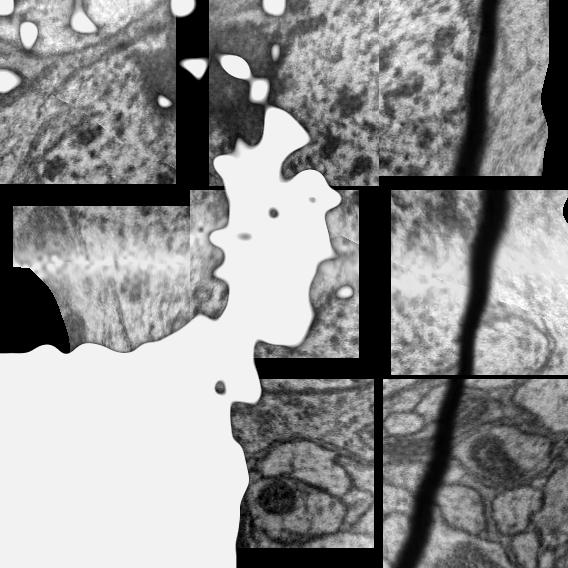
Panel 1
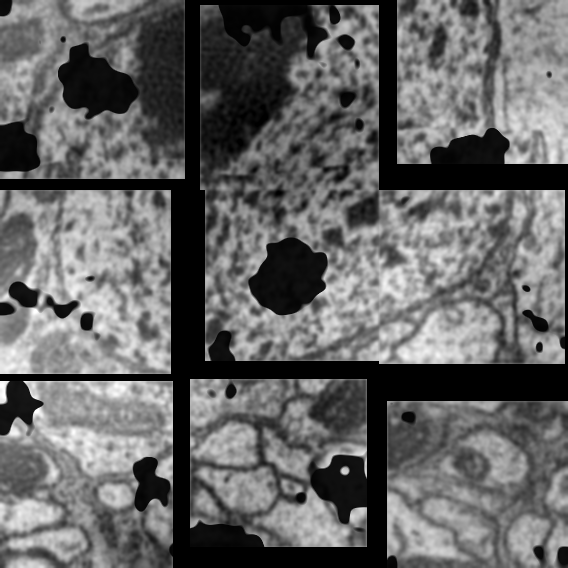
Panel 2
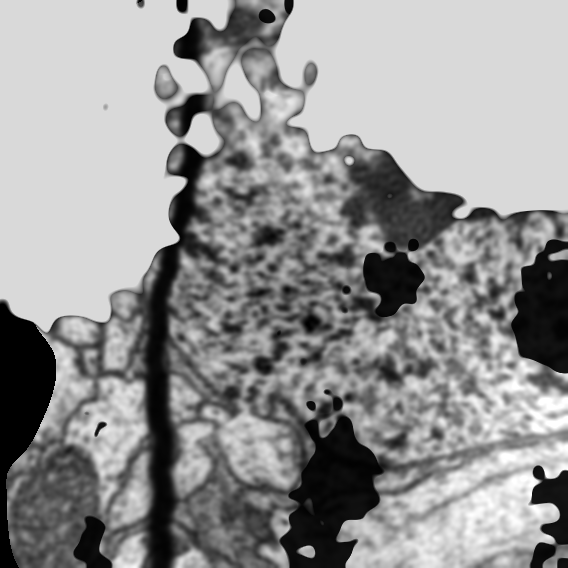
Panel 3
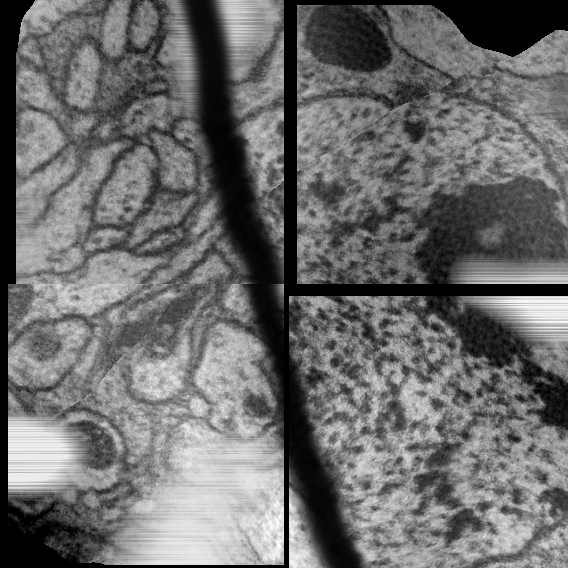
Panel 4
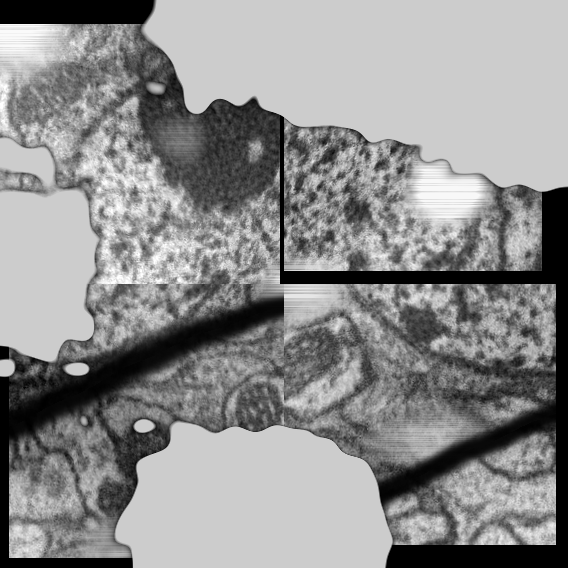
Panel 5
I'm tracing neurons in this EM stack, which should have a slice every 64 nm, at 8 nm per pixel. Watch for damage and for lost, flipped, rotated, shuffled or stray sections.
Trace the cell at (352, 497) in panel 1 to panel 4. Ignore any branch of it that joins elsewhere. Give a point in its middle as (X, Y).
(99, 238)

